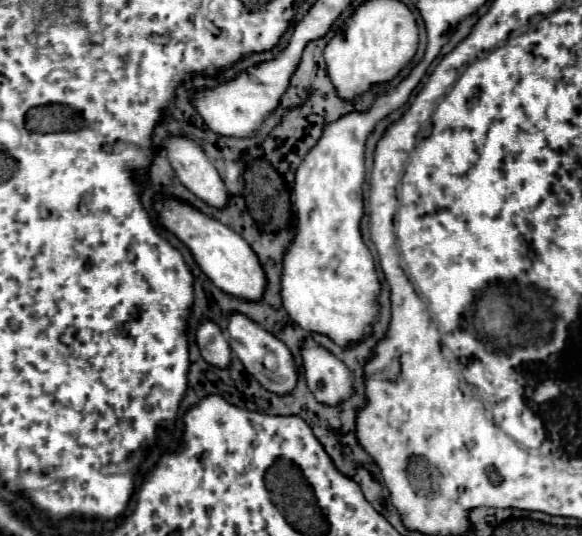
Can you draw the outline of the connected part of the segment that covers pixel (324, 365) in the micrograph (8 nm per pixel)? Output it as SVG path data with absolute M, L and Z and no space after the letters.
M303 341L299 351L307 387L317 401L337 405L351 395L351 373L341 359L313 341Z

